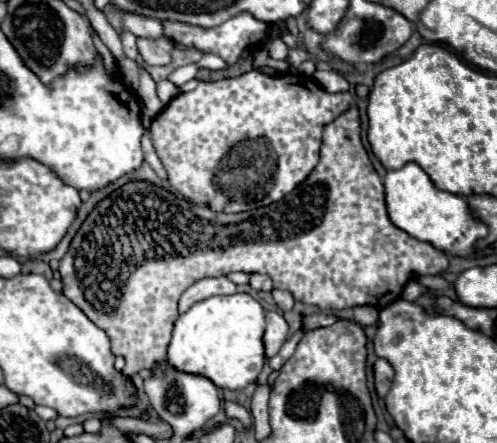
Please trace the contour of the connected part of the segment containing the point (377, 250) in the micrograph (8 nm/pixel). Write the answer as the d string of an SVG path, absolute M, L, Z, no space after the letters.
M350 106L324 126L318 166L286 196L284 204L280 202L242 214L214 214L208 206L192 206L184 198L154 184L128 182L90 212L72 240L70 250L60 260L64 296L106 332L112 342L112 352L126 358L122 374L128 378L166 358L172 326L178 318L178 300L188 286L202 278L226 276L230 272L258 272L268 274L274 288L288 290L296 300L318 306L320 310L354 306L374 306L382 310L402 296L402 288L410 278L442 274L446 268L446 252L412 238L388 218L382 180L362 146L358 106Z

